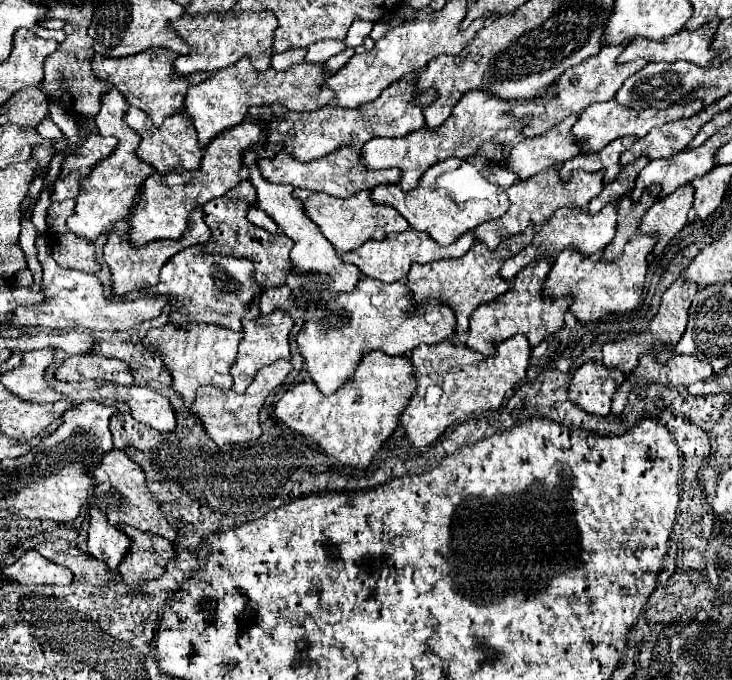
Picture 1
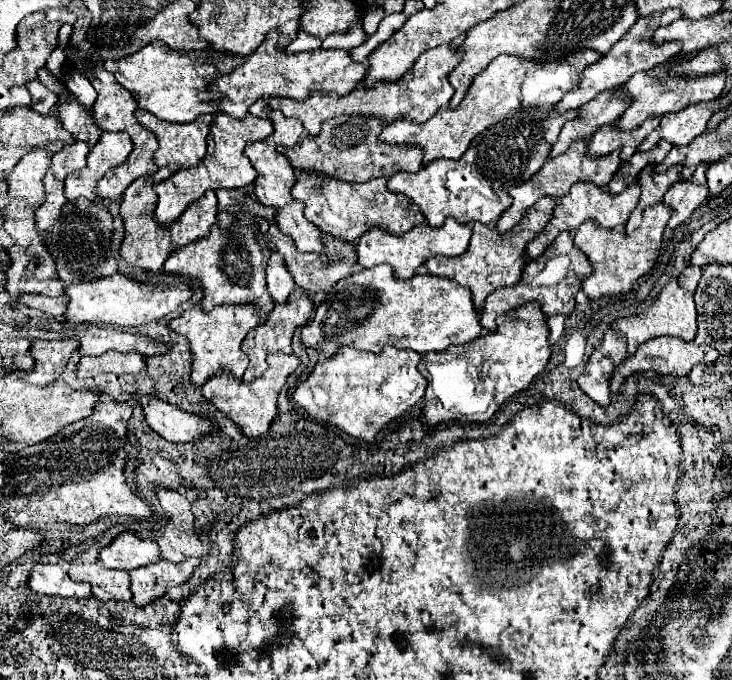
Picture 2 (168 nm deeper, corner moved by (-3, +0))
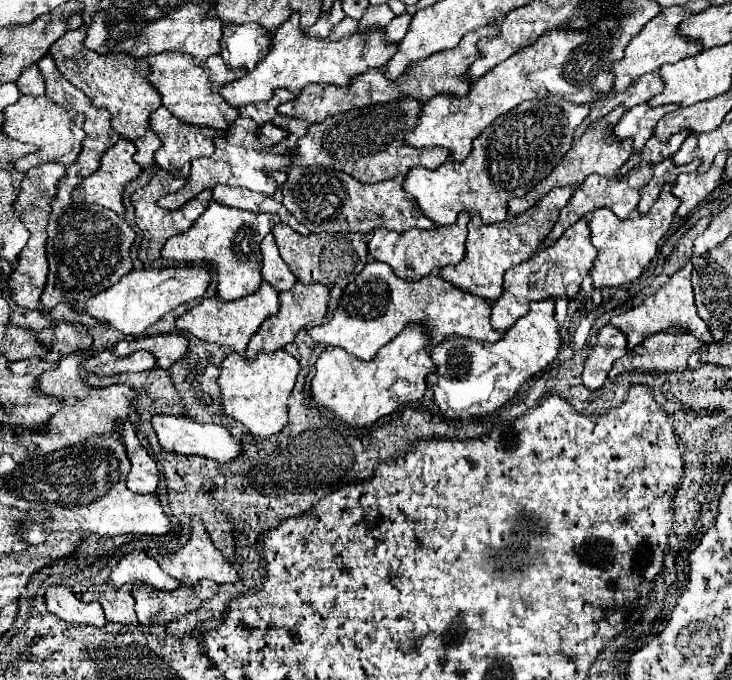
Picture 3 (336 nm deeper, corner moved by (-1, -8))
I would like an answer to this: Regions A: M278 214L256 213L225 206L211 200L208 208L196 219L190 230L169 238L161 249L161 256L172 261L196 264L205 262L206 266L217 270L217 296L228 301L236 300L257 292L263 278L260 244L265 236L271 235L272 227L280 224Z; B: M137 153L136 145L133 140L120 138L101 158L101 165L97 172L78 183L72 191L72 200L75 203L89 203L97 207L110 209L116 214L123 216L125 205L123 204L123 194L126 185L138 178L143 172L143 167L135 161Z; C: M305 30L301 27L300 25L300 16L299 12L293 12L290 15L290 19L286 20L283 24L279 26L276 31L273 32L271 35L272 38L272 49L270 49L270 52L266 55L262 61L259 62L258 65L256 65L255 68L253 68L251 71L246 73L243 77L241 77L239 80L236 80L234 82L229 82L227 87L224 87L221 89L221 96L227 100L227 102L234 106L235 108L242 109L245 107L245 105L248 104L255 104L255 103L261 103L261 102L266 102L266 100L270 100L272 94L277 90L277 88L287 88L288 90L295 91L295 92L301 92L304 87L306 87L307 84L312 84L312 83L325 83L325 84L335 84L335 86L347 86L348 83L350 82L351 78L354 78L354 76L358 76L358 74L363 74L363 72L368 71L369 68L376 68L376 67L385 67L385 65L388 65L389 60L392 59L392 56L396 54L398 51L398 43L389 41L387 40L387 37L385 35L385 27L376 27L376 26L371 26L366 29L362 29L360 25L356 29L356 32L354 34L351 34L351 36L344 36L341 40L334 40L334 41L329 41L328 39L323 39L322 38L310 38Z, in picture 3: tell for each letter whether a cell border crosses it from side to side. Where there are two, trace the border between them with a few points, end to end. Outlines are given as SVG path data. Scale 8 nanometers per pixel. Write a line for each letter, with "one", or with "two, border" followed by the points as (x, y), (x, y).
A: one
B: one
C: one

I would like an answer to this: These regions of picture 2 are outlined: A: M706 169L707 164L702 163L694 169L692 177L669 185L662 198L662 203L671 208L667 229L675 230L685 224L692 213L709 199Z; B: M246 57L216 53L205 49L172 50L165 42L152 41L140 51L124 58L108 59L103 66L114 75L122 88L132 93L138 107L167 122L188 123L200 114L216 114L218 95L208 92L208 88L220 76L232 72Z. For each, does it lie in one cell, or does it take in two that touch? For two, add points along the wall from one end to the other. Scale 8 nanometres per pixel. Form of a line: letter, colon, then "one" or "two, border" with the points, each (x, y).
A: one
B: one

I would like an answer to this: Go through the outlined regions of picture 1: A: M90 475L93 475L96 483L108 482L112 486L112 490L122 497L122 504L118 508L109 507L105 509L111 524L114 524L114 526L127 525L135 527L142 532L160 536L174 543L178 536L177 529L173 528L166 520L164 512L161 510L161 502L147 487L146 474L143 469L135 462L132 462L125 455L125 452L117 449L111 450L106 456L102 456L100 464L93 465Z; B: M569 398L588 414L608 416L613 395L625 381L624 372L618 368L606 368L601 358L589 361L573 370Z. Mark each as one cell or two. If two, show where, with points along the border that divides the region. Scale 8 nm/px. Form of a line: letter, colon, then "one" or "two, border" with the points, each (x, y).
A: one
B: one

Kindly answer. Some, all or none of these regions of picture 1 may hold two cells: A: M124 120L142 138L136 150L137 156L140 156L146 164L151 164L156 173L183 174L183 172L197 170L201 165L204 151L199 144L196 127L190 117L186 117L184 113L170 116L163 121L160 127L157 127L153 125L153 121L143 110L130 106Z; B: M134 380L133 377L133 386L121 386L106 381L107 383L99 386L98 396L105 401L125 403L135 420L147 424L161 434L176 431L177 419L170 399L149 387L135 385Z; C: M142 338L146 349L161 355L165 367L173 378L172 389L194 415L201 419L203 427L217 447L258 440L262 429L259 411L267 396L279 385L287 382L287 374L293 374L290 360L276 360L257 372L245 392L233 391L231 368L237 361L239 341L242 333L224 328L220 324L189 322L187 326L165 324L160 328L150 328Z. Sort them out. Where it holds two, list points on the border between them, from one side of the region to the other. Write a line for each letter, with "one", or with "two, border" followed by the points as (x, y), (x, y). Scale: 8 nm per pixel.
A: one
B: one
C: two, border (231, 389), (223, 389), (214, 384), (202, 385), (195, 392), (195, 397), (190, 406)

